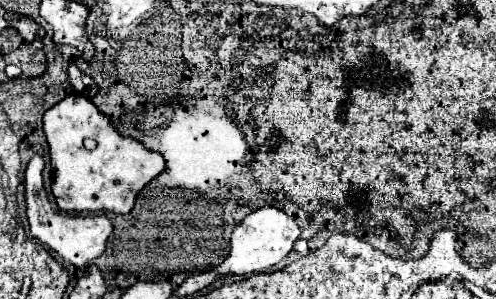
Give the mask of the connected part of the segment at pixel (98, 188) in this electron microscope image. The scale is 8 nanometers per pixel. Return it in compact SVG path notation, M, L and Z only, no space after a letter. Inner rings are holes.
M70 94L56 106L52 106L44 114L44 134L48 138L50 146L50 164L54 170L54 184L52 184L52 194L56 198L56 204L62 212L116 212L116 214L128 214L134 206L136 196L140 190L150 184L162 170L164 170L164 158L158 152L148 150L142 142L134 138L120 136L116 128L110 124L110 120L82 94ZM84 140L94 140L96 146L88 150L84 146Z

